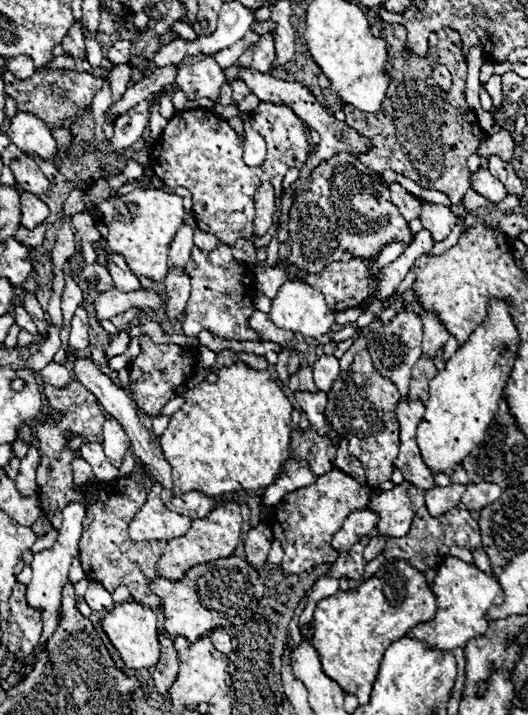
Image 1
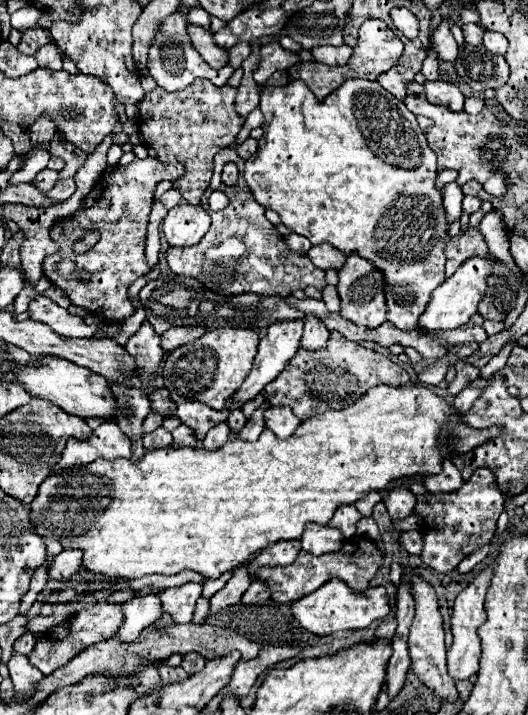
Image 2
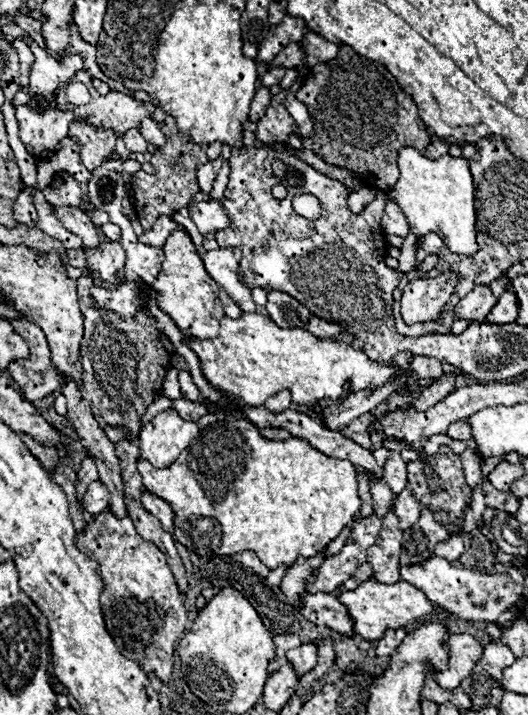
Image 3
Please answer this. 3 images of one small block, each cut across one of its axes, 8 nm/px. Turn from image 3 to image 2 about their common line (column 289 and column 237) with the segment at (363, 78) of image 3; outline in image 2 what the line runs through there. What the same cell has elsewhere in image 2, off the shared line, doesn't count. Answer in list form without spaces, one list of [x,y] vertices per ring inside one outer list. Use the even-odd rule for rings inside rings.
[[[194,80],[186,90],[168,94],[162,88],[148,92],[138,104],[138,126],[146,146],[156,150],[156,158],[164,164],[184,164],[184,174],[172,182],[190,204],[200,204],[212,176],[214,154],[236,142],[244,126],[244,118],[234,110],[236,88],[218,88],[208,80]]]

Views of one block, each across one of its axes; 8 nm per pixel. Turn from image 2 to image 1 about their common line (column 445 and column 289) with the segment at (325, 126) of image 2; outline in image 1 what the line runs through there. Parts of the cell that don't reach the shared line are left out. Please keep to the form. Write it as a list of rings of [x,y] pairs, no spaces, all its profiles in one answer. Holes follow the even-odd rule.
[[[350,154],[322,160],[312,170],[308,190],[300,192],[290,206],[286,230],[286,242],[290,246],[288,262],[310,274],[322,272],[332,262],[340,262],[344,252],[366,260],[378,256],[394,242],[410,246],[416,238],[416,232],[410,230],[398,208],[392,204],[388,184],[384,184],[378,172],[370,170]],[[280,262],[274,270],[270,270],[270,272],[266,272],[264,268],[260,268],[260,266],[256,266],[254,268],[254,286],[256,286],[256,290],[260,290],[266,298],[274,298],[276,294],[278,294],[278,288],[284,284],[284,282],[288,282],[288,280],[292,280],[290,276],[288,276],[288,268],[286,268],[288,264],[286,262]]]

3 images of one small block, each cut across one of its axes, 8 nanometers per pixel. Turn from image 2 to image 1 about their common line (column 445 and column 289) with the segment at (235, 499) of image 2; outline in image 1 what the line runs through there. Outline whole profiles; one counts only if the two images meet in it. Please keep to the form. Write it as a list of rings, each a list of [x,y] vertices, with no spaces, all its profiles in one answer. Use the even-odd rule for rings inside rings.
[[[236,362],[228,368],[220,368],[216,384],[198,384],[186,392],[186,402],[170,418],[168,428],[160,436],[164,458],[172,466],[174,494],[186,494],[198,490],[206,496],[218,496],[236,490],[260,490],[274,484],[276,476],[284,470],[284,462],[290,458],[290,414],[294,406],[282,388],[272,380],[270,372],[256,372],[244,362]]]

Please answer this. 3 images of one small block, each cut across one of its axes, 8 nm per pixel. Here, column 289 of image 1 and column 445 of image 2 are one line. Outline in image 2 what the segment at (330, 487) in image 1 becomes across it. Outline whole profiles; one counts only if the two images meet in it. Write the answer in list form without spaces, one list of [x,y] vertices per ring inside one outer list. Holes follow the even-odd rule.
[[[478,468],[456,492],[420,496],[414,514],[424,516],[424,524],[432,526],[424,530],[424,550],[420,556],[424,564],[438,572],[450,572],[460,564],[460,560],[488,544],[496,532],[496,522],[502,514],[504,502],[506,498],[496,484],[496,476],[488,468]]]

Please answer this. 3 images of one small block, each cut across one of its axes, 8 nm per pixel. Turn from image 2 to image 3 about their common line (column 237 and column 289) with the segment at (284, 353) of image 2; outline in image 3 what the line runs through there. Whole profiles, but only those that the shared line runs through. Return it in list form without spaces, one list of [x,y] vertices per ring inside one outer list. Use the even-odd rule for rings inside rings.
[[[282,390],[282,394],[274,394],[266,400],[264,408],[272,414],[280,414],[284,410],[290,410],[292,408],[292,398],[290,398],[290,392],[288,390]]]

